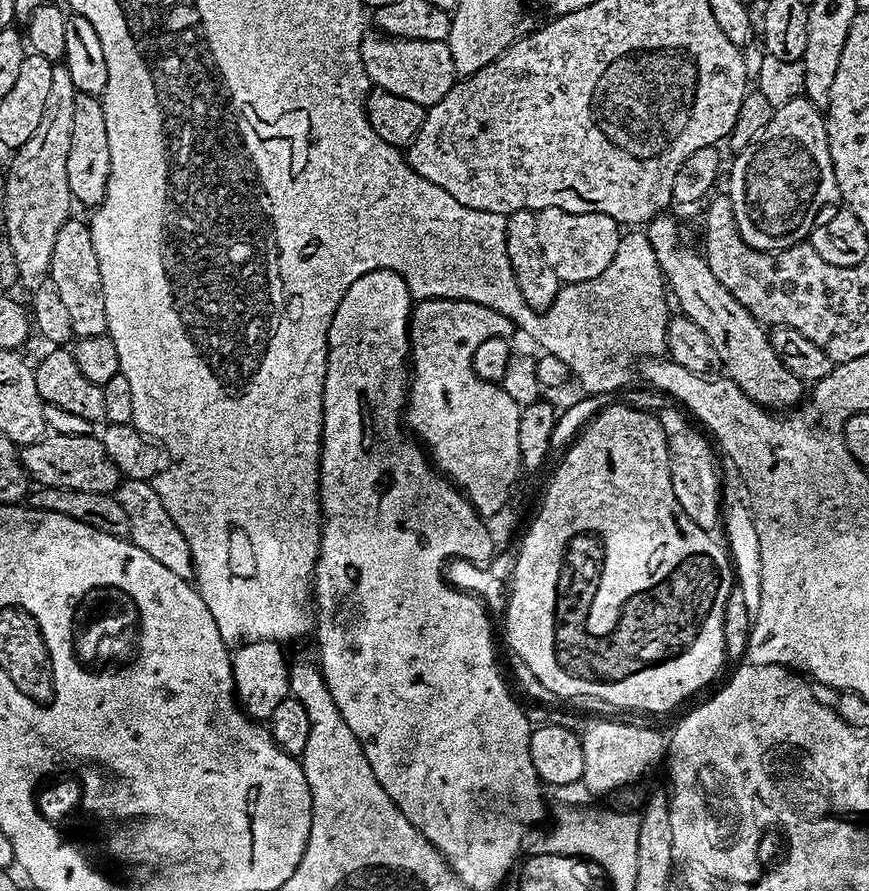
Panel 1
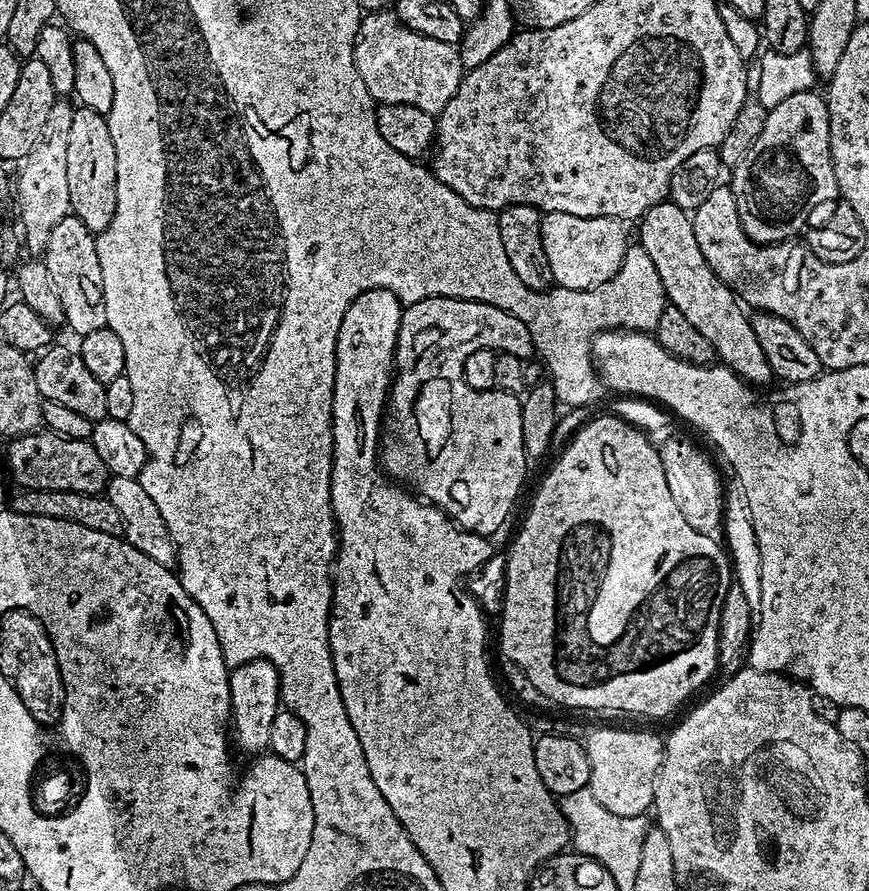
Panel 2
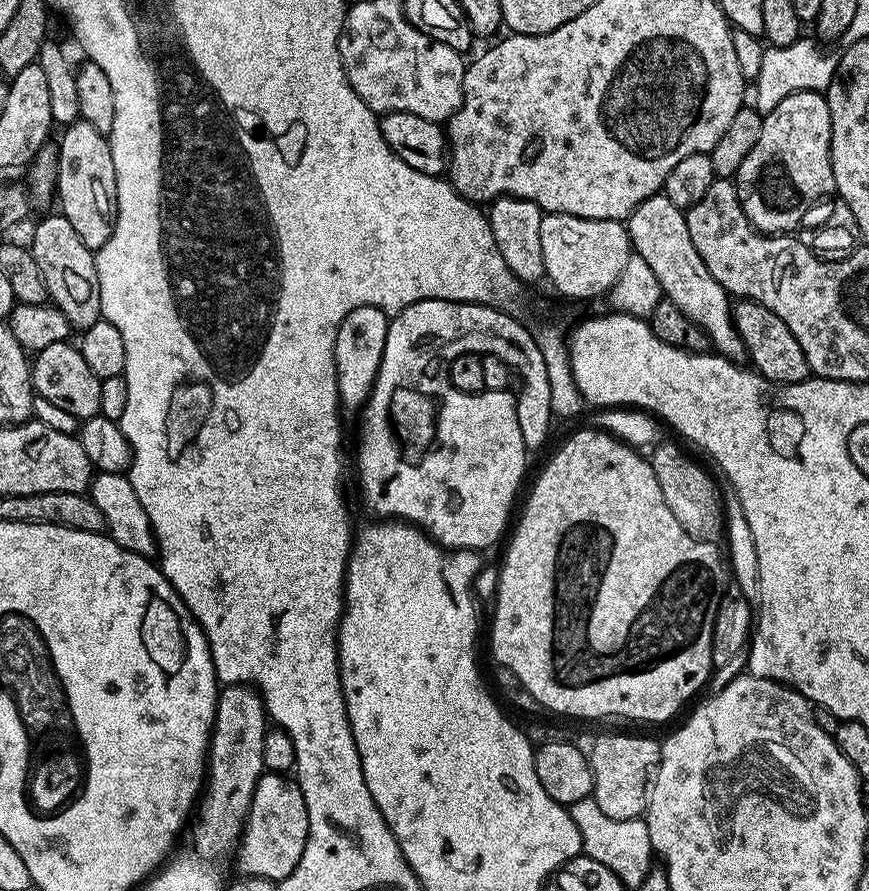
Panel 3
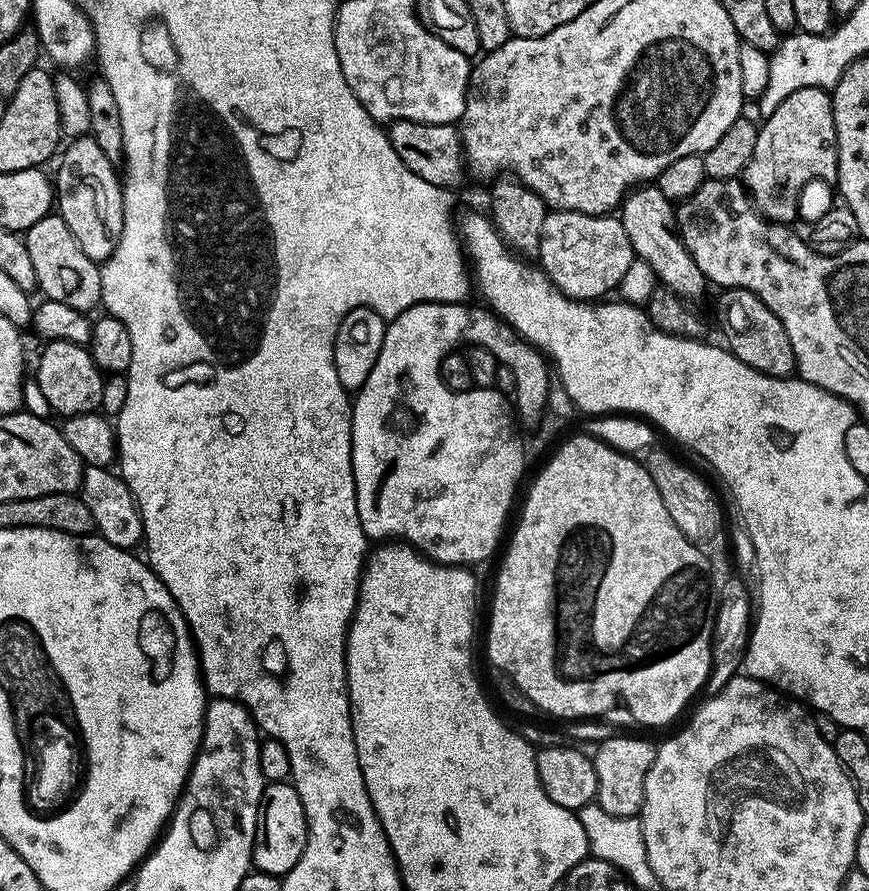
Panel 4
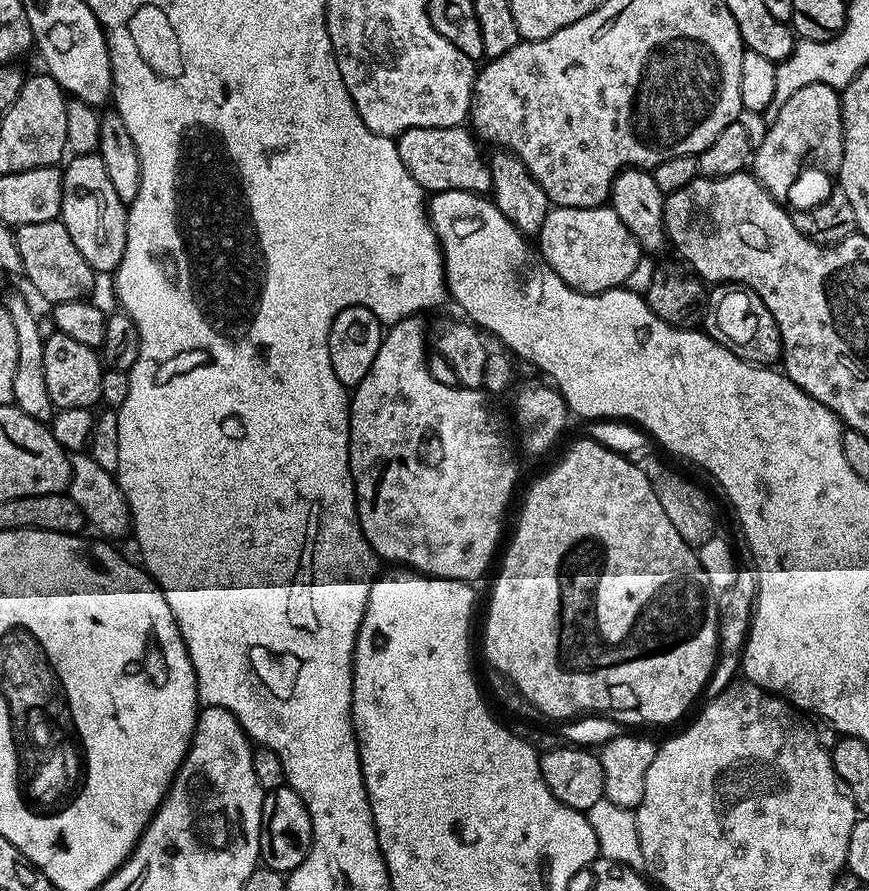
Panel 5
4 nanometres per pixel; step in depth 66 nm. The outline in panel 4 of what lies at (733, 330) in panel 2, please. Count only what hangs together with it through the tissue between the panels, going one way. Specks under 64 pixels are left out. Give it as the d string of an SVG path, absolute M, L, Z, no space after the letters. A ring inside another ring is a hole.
M649 182L633 188L625 196L618 209L618 218L622 222L622 230L626 230L630 238L635 259L646 262L646 266L654 270L657 281L663 287L677 292L689 302L696 302L710 282L704 277L702 270L698 270L698 262L694 262L694 258L680 241L673 201L668 200L666 194L656 188L655 183Z

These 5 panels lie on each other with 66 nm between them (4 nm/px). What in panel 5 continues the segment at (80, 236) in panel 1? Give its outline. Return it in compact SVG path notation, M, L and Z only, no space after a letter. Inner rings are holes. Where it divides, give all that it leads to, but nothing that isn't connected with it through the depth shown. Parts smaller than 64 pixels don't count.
M59 219L50 222L21 224L15 229L18 254L22 254L23 275L28 276L36 292L44 300L52 300L53 305L71 300L82 300L89 295L92 283L98 279L97 273L87 264L70 238L66 226Z

